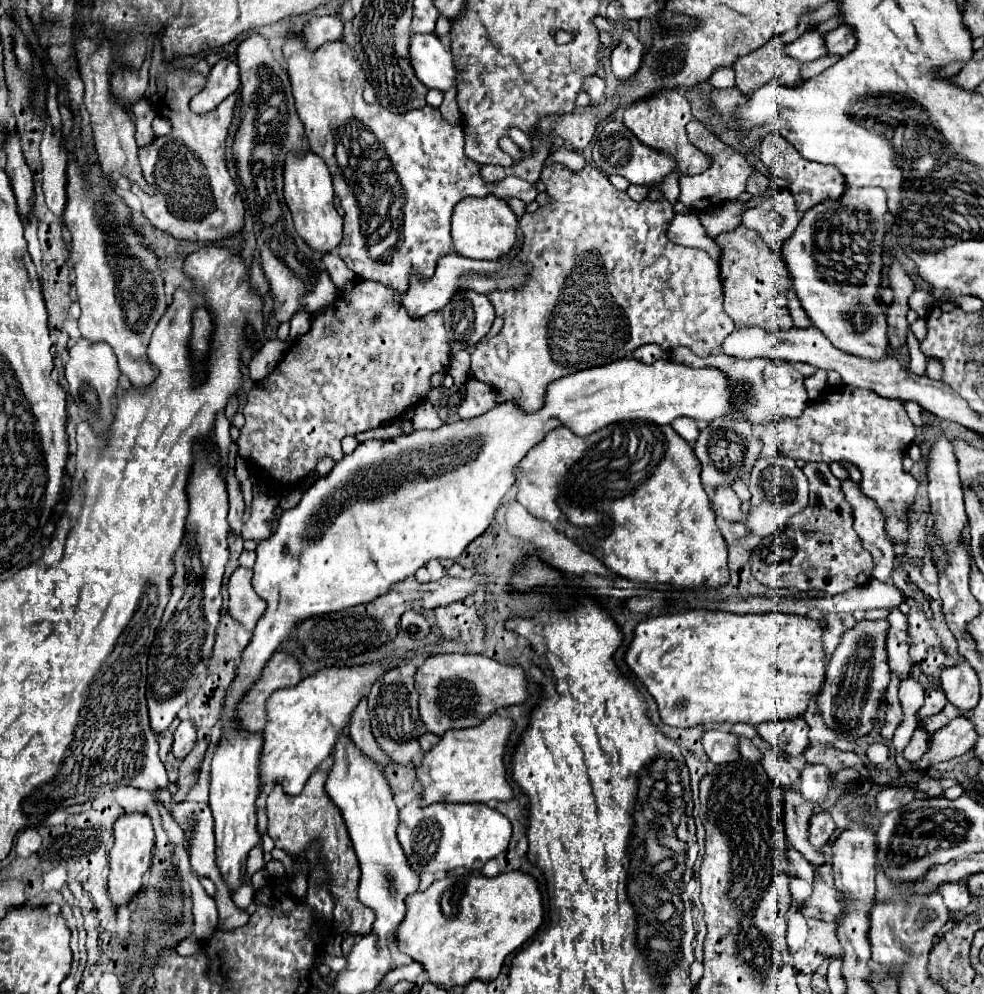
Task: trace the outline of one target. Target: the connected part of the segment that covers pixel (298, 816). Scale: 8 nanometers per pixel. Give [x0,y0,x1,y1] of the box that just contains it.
[267,770,375,934]

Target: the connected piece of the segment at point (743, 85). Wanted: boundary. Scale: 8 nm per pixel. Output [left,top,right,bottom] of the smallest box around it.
[733,38,801,96]

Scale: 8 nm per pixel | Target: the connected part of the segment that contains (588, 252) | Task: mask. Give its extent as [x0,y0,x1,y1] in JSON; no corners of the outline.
[469,164,735,412]

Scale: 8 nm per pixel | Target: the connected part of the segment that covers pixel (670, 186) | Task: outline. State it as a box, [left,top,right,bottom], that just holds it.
[657,174,679,204]

